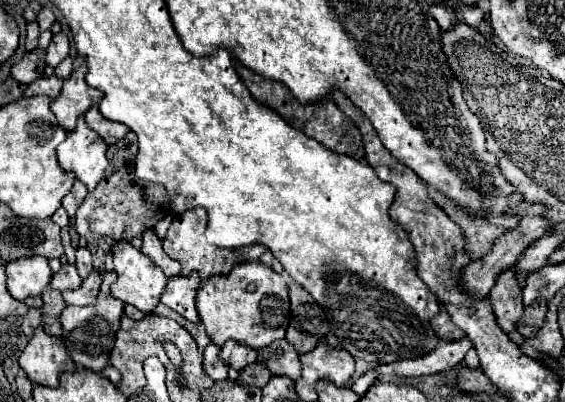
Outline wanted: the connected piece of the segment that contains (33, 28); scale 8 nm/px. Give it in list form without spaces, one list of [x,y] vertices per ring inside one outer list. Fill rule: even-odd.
[[[29,23],[27,25],[27,43],[25,43],[25,51],[33,51],[37,47],[37,39],[39,39],[39,25],[37,23]]]

